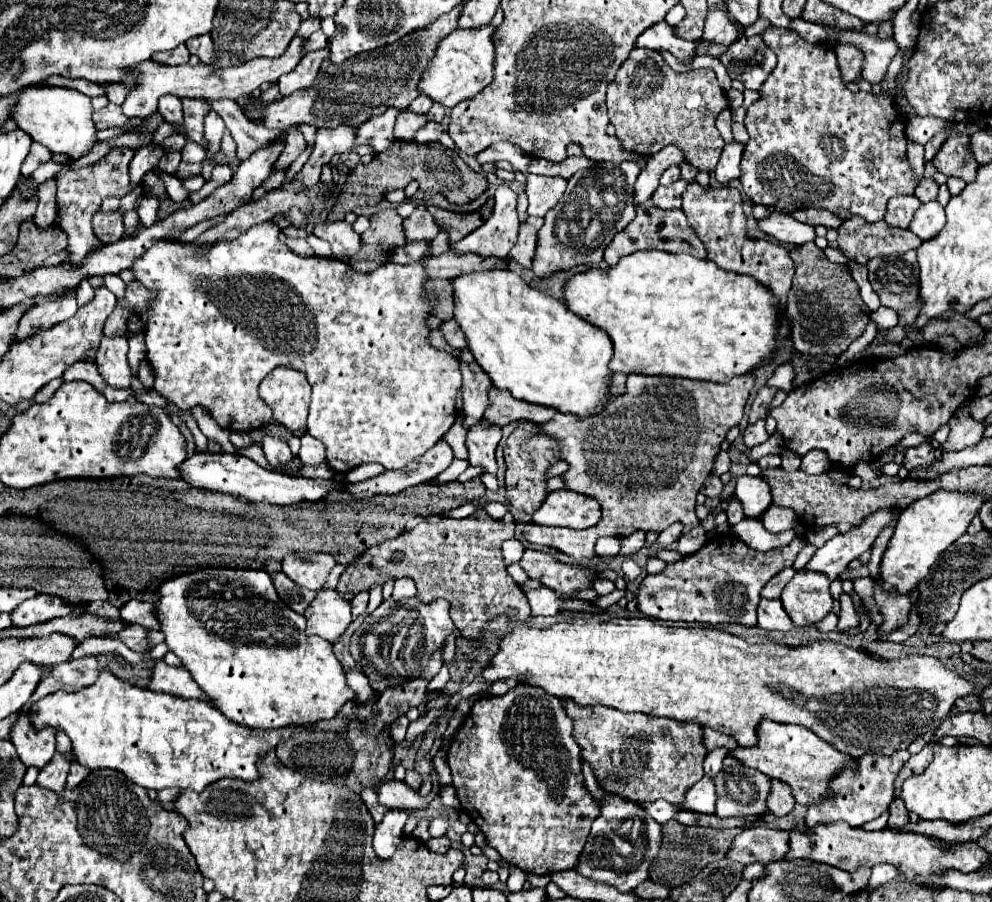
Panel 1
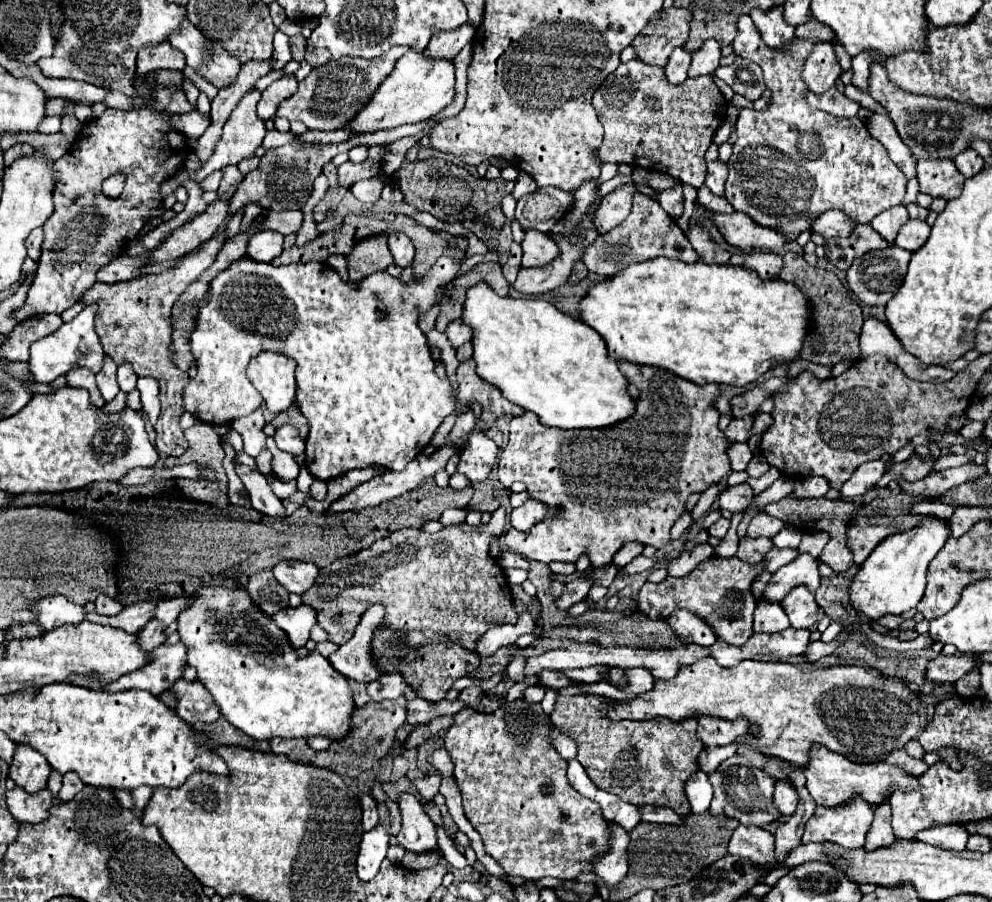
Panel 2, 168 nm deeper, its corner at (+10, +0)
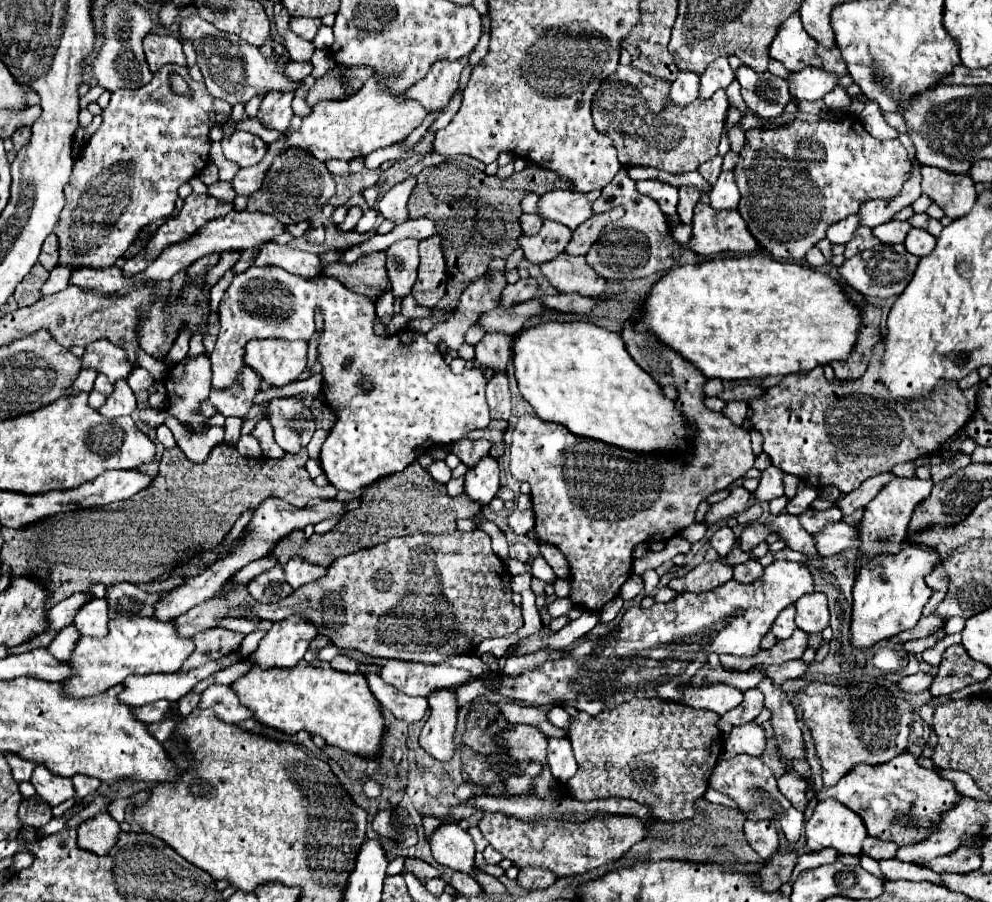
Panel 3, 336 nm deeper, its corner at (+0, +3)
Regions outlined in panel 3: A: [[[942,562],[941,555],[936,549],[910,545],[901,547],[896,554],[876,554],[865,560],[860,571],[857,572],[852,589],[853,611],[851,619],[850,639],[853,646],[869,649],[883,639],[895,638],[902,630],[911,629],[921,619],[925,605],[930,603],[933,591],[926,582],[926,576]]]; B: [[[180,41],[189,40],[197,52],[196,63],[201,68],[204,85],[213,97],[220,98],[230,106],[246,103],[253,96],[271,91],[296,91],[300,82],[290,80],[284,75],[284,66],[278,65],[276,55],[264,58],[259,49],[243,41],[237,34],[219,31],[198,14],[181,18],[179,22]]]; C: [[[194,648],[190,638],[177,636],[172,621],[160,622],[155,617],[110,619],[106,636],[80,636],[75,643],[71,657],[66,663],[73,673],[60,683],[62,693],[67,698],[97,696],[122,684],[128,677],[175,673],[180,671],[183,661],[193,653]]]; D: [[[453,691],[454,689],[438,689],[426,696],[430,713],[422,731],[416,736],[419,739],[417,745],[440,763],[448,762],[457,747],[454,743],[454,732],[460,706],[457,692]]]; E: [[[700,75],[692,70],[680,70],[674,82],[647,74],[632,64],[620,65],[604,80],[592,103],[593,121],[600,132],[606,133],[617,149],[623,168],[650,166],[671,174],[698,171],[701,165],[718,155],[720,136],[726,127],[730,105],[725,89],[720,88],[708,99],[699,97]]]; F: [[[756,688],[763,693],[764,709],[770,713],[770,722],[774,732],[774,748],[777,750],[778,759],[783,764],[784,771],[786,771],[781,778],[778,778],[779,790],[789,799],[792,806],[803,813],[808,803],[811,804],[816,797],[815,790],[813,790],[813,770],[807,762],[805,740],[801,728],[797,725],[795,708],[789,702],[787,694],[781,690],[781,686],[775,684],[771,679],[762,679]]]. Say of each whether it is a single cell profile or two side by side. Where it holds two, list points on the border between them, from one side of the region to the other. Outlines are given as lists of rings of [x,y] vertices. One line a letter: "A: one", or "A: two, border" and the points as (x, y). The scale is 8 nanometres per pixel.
A: one
B: one
C: one
D: one
E: two, border (672, 83), (670, 85), (669, 97), (677, 104), (684, 105), (698, 97)
F: two, border (786, 773), (798, 773), (807, 783), (805, 799), (808, 802)

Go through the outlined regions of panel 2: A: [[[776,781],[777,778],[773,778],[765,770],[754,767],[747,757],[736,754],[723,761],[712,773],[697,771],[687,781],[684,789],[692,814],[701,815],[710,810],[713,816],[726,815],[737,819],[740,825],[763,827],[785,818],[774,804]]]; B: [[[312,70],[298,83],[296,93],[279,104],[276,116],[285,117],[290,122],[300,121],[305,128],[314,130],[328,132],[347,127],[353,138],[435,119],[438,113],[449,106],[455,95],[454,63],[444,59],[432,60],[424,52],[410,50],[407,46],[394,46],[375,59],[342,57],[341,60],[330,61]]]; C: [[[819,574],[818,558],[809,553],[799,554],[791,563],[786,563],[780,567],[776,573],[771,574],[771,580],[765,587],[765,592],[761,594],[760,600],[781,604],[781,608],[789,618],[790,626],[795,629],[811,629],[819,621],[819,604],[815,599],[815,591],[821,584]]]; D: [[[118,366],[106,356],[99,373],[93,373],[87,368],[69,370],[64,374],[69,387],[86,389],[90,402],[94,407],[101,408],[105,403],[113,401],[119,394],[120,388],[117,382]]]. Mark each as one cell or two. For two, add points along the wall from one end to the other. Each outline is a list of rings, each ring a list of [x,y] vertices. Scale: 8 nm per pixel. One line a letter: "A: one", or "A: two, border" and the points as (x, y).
A: two, border (708, 774), (709, 784), (713, 791), (709, 804), (710, 809)
B: two, border (409, 50), (394, 63), (390, 73), (376, 87), (376, 90), (346, 126)
C: two, border (814, 594), (806, 586), (798, 584), (780, 601), (781, 603)
D: two, border (96, 373), (95, 383), (99, 395), (106, 402)

